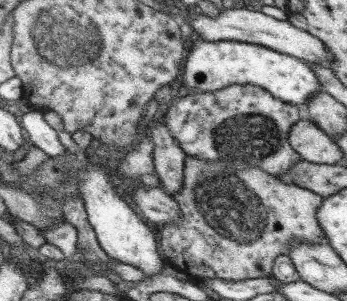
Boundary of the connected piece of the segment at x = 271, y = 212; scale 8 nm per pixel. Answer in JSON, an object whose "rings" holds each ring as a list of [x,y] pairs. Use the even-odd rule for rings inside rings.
{"rings":[[[187,155],[184,177],[184,185],[181,187],[181,190],[173,194],[177,198],[177,202],[181,205],[181,220],[177,224],[166,224],[163,226],[160,243],[166,261],[172,267],[184,272],[188,277],[200,280],[224,279],[234,281],[268,278],[272,277],[272,265],[274,265],[276,257],[280,257],[280,255],[290,256],[292,245],[296,245],[298,242],[310,242],[311,244],[325,243],[324,230],[320,228],[320,224],[318,224],[316,218],[316,211],[322,204],[324,197],[312,193],[312,191],[308,191],[307,189],[302,189],[285,179],[270,175],[270,173],[264,171],[264,168],[260,166],[256,168],[252,167],[252,169],[238,169],[235,165],[228,164],[225,161],[201,160],[200,158]]]}

